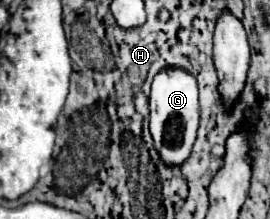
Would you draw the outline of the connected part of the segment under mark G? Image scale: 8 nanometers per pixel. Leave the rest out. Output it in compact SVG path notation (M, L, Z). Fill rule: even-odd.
M166 65L160 73L156 73L150 91L150 133L154 145L168 165L180 165L188 155L196 141L200 121L200 97L198 97L198 81L186 69L176 65Z

